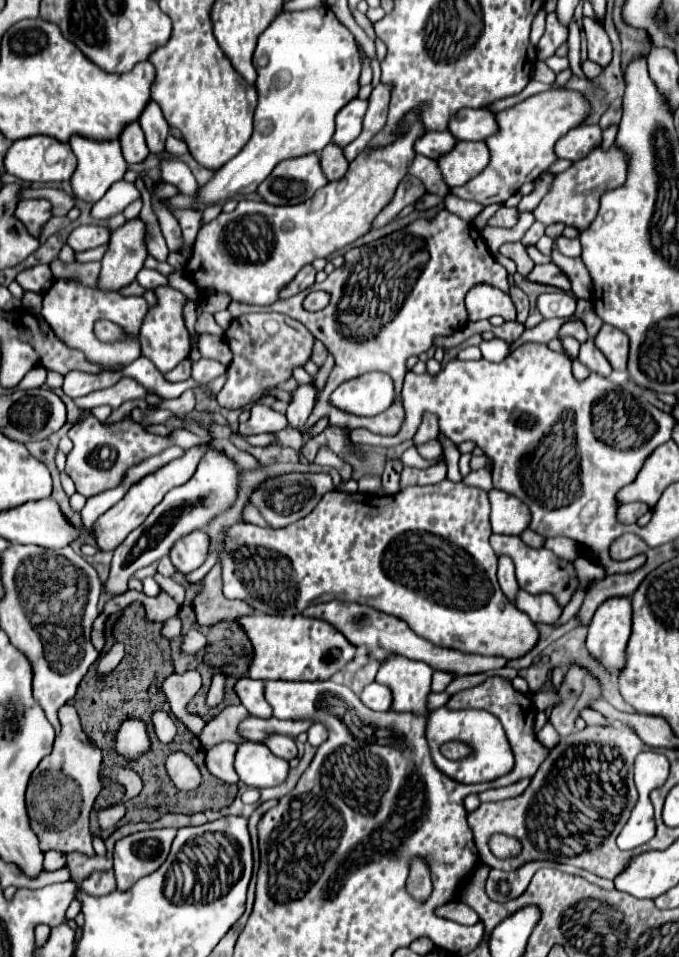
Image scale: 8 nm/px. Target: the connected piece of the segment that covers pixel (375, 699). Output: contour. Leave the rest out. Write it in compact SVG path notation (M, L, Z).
M372 682L372 684L368 684L368 686L362 690L360 700L362 700L368 708L372 708L372 710L382 710L382 712L384 712L384 710L388 710L390 704L392 704L392 692L390 692L390 688L384 688L384 684Z

